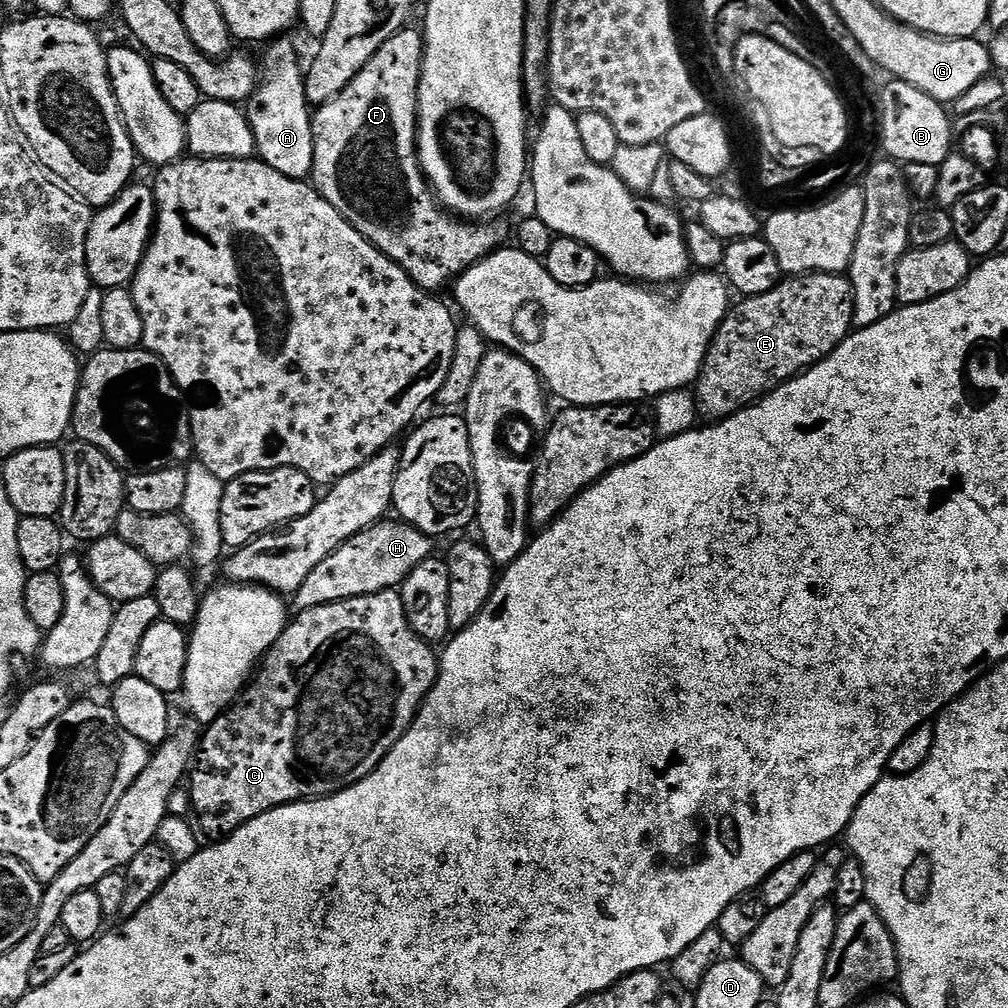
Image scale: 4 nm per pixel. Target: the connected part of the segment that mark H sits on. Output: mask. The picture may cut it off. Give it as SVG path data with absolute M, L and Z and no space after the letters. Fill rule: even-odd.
M385 518L378 524L371 524L366 530L351 536L337 552L326 558L326 562L318 562L318 566L310 570L306 582L302 582L302 586L291 597L291 607L301 613L314 606L399 589L404 579L422 561L433 555L432 544L433 537L419 532L415 526L405 524L399 518Z

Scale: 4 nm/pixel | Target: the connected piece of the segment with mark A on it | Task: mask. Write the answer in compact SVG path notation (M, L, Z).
M288 38L273 39L267 48L264 64L262 60L263 79L246 104L246 115L256 139L256 151L259 159L278 170L278 174L286 174L286 178L291 180L307 181L314 166L314 116L304 89L306 72L302 64L300 68L296 48Z

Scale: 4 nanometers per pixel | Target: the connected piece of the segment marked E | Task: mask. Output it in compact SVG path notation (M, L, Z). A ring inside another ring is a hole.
M809 272L803 276L781 279L779 284L761 296L750 296L729 311L720 323L716 337L704 359L704 366L694 381L696 410L705 421L719 422L730 418L764 399L769 392L787 384L794 376L819 364L853 331L854 294L847 275L839 272Z

